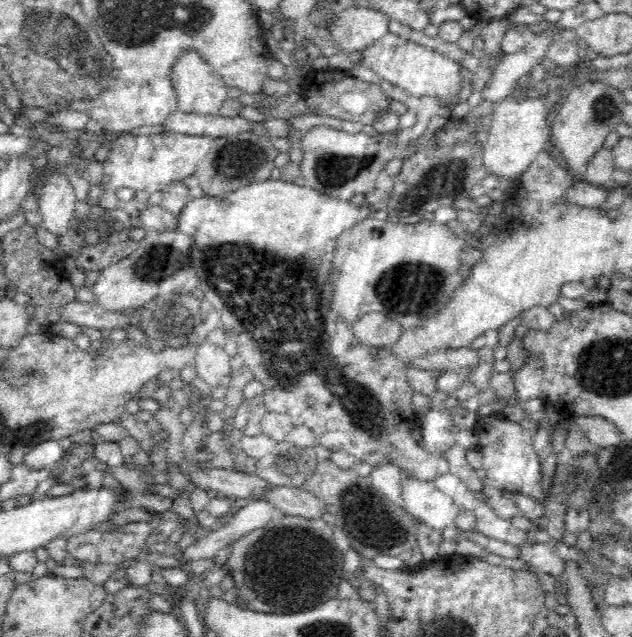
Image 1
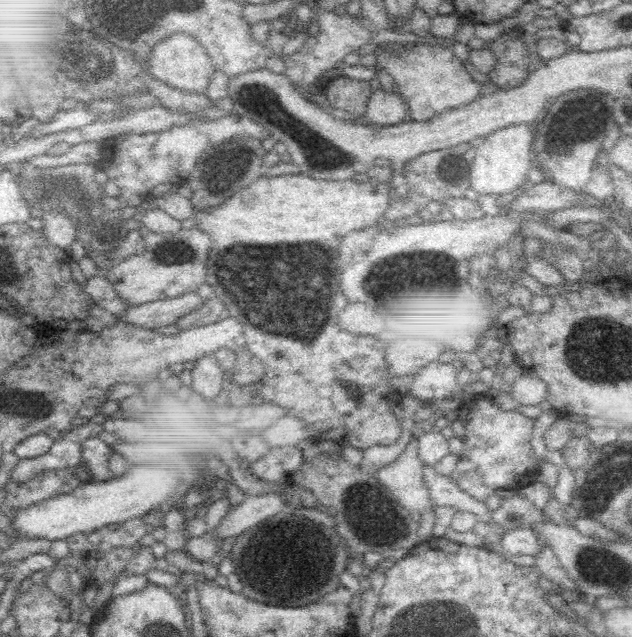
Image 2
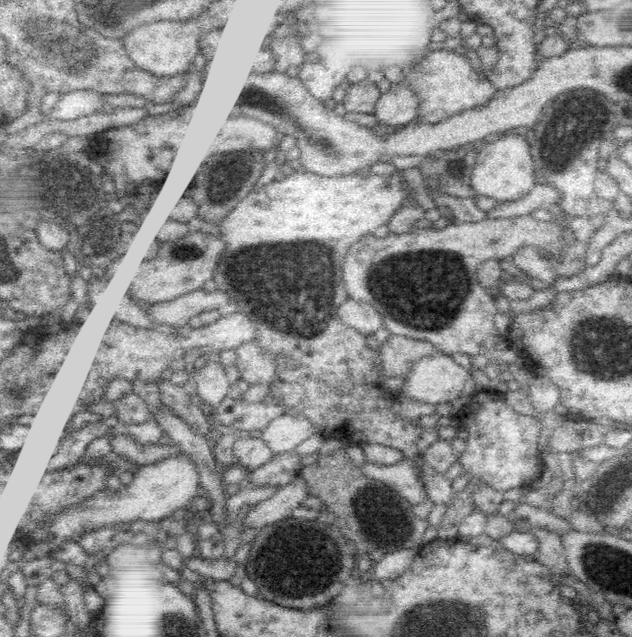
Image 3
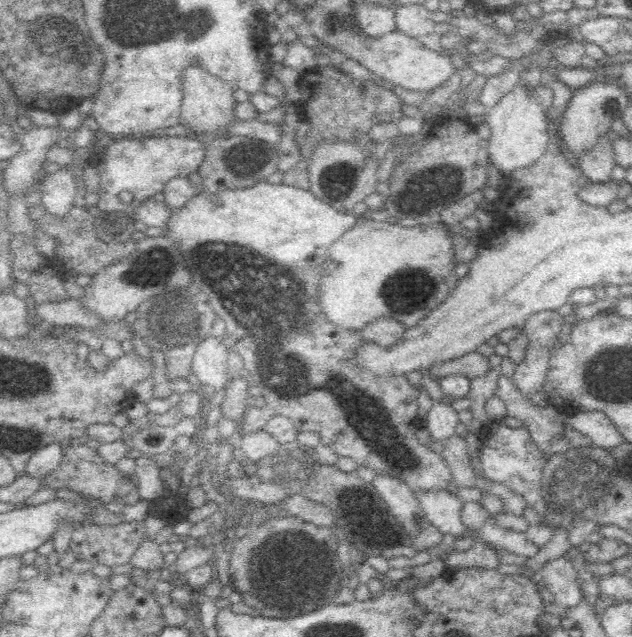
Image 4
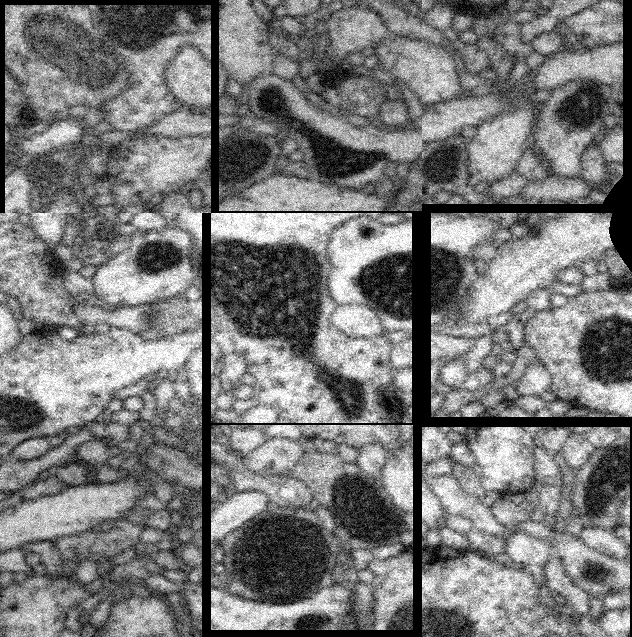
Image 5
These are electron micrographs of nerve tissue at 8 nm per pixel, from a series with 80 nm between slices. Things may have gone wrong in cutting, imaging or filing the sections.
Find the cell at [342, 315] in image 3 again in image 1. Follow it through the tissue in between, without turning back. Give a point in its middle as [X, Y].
[378, 331]

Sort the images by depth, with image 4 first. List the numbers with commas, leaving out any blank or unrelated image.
4, 1, 5, 2, 3

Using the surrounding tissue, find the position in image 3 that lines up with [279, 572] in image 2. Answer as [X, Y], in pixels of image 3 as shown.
[290, 577]

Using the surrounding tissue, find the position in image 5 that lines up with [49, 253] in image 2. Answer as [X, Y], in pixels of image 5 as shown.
[40, 253]

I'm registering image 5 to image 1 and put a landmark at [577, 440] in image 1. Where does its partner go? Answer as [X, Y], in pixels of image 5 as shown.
[574, 442]

